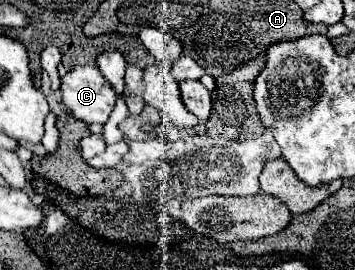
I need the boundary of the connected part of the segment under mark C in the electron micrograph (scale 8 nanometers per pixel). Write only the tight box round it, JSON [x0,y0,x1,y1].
[61,66,115,124]

